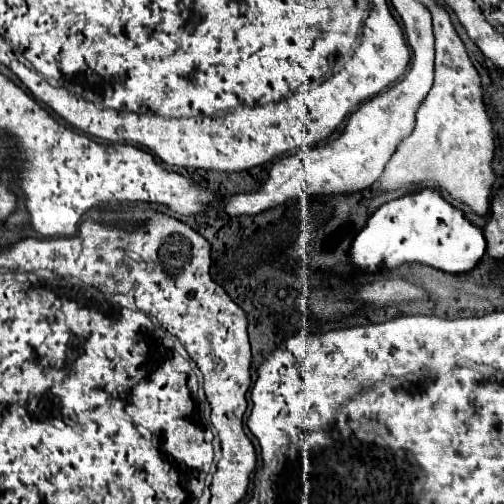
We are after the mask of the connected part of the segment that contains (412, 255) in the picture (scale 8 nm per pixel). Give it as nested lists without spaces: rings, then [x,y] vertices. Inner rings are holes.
[[[425,187],[383,203],[355,237],[349,257],[357,271],[383,271],[401,263],[421,261],[445,273],[465,273],[475,267],[485,249],[483,231],[473,225],[461,209],[453,207],[439,189]]]

